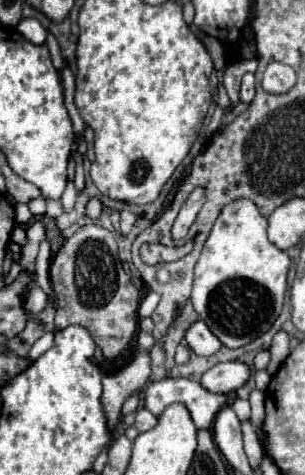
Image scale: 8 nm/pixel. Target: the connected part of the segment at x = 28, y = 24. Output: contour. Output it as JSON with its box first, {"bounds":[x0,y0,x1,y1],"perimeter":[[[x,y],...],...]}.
{"bounds":[16,19,46,43],"perimeter":[[[24,19],[16,25],[16,31],[24,35],[30,43],[46,43],[46,31],[36,19]]]}

